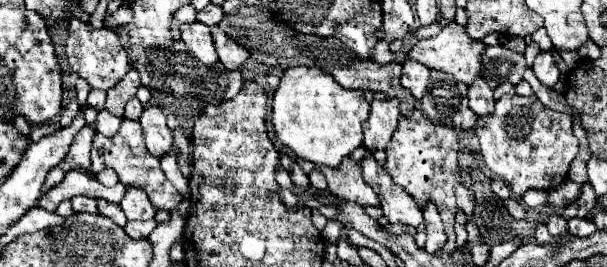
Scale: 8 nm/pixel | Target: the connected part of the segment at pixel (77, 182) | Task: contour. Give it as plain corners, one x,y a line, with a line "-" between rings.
74,169
74,171
68,171
62,183
58,183
56,187
52,187
48,193
42,195
42,199
38,201
38,207
44,207
46,211
56,211
60,201
70,199
74,195
88,195
94,199
106,199
112,203
120,203
124,193
126,193
126,187
120,183
114,187
104,187
96,179
88,177
88,173

